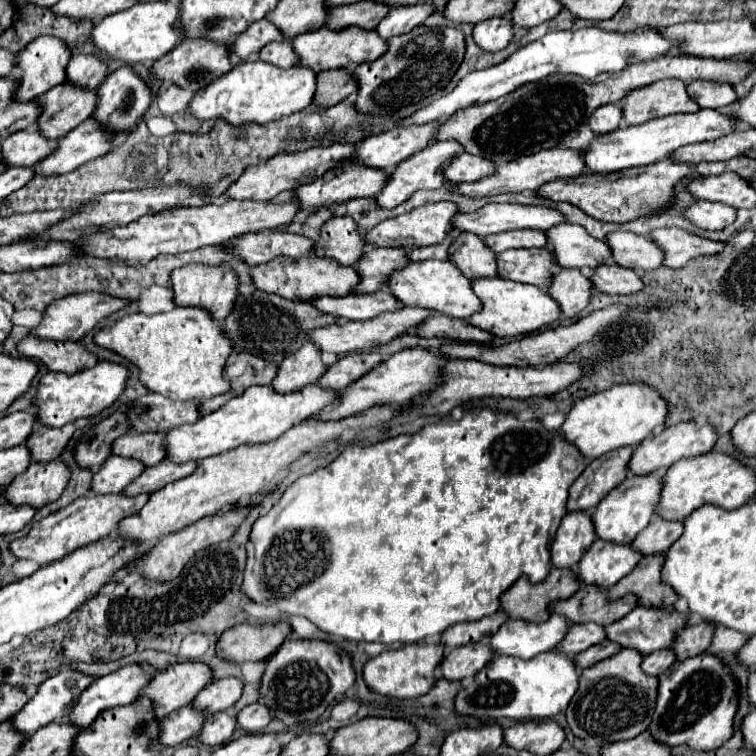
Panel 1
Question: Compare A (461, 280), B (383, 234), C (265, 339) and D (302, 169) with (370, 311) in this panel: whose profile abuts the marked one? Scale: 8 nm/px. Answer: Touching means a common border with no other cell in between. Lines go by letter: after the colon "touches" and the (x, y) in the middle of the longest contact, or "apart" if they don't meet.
A: touches (395, 296)
B: apart
C: touches (326, 312)
D: apart

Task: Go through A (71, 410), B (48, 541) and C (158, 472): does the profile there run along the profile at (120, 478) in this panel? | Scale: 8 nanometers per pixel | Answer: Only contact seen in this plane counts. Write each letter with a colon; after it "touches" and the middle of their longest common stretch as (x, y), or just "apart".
A: apart
B: touches (106, 493)
C: touches (132, 480)

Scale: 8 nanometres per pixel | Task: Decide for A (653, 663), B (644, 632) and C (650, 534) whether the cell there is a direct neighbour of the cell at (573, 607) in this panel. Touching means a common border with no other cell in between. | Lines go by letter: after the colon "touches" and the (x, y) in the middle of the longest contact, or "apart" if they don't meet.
A: apart
B: touches (621, 617)
C: apart

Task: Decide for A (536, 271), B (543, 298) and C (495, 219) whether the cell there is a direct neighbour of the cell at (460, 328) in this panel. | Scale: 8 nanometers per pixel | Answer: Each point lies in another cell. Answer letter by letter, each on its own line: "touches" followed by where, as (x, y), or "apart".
A: apart
B: touches (481, 327)
C: apart

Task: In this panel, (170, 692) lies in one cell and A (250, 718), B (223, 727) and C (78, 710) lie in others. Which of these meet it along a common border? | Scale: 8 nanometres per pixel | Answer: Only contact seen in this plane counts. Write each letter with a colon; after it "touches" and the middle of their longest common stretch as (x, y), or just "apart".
A: apart
B: apart
C: touches (146, 684)

